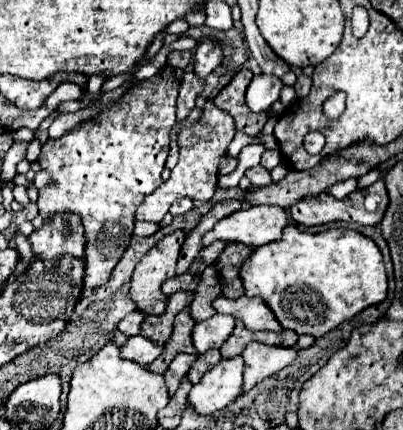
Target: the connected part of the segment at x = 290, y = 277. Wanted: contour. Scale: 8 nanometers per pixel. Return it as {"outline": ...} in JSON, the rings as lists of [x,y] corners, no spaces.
{"outline":[[[287,224],[279,240],[259,246],[251,252],[251,256],[243,262],[239,270],[239,278],[245,286],[245,296],[261,298],[275,314],[283,330],[309,334],[313,338],[327,334],[329,330],[337,328],[341,322],[365,310],[367,306],[383,302],[387,296],[387,274],[377,244],[359,232],[345,228],[331,228],[311,234],[299,230],[295,224]]]}

